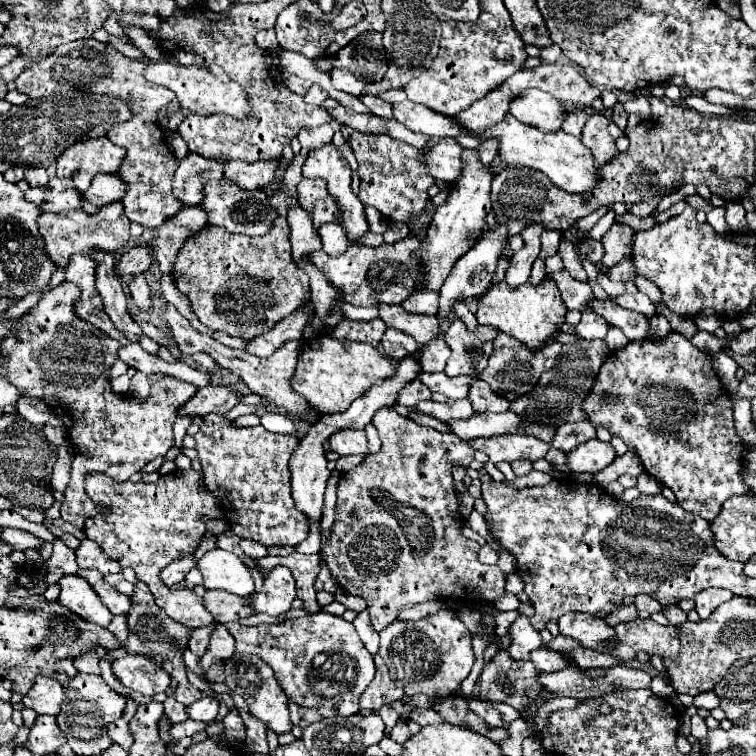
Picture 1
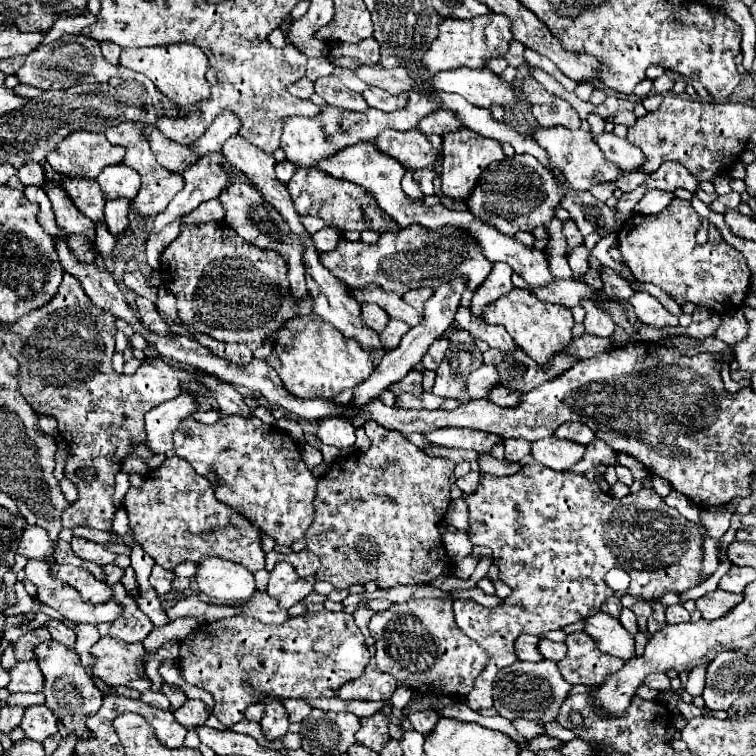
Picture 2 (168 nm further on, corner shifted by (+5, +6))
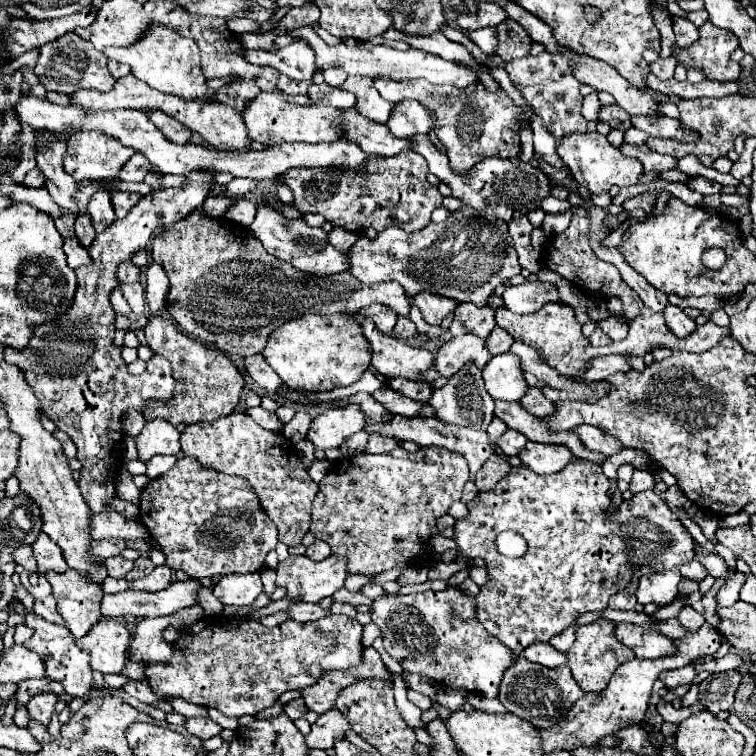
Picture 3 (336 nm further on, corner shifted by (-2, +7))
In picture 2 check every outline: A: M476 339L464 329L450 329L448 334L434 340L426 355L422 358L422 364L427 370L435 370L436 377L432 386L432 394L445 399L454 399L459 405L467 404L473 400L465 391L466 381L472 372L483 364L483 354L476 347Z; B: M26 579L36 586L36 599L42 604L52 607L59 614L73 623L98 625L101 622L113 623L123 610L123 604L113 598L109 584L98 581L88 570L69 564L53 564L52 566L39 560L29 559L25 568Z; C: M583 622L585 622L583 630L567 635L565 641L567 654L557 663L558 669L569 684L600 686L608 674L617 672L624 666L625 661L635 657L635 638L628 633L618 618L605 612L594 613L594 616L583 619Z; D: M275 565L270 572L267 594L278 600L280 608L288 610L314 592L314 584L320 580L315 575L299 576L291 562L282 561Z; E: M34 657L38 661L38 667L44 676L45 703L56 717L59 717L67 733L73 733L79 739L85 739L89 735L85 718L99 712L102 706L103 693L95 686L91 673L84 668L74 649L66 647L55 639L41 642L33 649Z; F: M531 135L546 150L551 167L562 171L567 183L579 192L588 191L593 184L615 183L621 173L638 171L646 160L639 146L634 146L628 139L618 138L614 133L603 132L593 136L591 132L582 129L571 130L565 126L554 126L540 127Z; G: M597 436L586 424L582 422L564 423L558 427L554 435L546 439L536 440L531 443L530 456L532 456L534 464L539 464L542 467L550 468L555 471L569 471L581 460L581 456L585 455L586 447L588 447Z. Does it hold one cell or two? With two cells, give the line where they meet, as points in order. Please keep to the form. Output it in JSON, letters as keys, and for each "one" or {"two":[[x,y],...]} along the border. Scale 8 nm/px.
{"A":{"two":[[448,334],[450,342],[436,370]]},"B":{"two":[[50,566],[49,574],[72,587],[82,599],[90,603],[100,603],[112,597]]},"C":{"two":[[583,630],[589,635],[599,650],[620,657],[624,661]]},"D":"one","E":"one","F":{"two":[[593,136],[594,142],[602,153],[623,172]]},"G":{"two":[[553,435],[561,439],[569,439],[581,443],[585,447]]}}

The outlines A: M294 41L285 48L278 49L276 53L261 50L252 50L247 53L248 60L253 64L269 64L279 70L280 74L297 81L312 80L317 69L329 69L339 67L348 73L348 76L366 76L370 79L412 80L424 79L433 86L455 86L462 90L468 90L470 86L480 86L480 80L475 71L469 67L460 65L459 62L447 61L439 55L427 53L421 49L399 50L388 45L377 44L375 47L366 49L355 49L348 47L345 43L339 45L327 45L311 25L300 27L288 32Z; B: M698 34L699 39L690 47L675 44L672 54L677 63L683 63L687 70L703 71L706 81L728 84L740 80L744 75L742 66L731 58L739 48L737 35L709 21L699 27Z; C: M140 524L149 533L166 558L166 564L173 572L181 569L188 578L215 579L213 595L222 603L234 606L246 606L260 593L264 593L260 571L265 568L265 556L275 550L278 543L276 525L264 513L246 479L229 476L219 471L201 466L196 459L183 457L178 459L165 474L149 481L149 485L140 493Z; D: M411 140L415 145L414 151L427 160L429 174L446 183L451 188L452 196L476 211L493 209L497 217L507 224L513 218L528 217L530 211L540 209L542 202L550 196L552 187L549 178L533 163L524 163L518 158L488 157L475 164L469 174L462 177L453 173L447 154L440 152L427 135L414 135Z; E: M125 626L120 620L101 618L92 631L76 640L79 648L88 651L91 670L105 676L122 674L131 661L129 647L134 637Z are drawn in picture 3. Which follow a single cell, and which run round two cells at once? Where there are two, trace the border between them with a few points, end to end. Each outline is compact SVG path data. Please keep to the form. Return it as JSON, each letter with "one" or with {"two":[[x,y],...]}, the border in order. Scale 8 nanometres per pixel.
{"A":{"two":[[294,39],[302,38],[307,41],[315,51],[315,63],[318,68]]},"B":"one","C":{"two":[[259,572],[233,572],[222,574],[215,579]]},"D":"one","E":"one"}

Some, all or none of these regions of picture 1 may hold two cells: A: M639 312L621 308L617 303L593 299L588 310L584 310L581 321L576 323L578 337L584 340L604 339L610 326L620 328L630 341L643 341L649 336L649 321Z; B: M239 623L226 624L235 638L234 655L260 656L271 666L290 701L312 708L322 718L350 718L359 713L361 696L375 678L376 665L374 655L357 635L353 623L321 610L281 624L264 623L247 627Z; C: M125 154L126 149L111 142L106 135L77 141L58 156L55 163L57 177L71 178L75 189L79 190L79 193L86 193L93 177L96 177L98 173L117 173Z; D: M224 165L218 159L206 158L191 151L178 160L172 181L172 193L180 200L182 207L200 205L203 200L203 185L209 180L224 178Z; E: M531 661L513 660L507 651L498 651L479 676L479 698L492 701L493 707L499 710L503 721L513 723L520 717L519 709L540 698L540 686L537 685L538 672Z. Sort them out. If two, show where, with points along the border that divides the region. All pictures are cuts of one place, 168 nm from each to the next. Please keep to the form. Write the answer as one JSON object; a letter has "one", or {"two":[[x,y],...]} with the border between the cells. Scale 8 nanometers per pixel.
{"A":{"two":[[589,309],[598,313],[610,325]]},"B":"one","C":"one","D":"one","E":{"two":[[492,703],[504,702],[510,704],[517,711]]}}

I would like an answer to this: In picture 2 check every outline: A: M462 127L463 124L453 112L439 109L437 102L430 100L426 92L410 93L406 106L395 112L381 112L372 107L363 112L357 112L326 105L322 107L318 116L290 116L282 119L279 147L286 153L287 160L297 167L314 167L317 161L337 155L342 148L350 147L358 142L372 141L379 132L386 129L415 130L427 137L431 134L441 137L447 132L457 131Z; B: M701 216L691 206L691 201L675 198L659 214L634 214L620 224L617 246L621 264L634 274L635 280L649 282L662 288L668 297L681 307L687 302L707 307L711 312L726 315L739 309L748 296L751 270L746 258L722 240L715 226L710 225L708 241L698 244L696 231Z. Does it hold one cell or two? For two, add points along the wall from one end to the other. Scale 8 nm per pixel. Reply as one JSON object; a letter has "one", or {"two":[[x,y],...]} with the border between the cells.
{"A":{"two":[[439,109],[431,111],[422,117],[414,129]]},"B":"one"}

